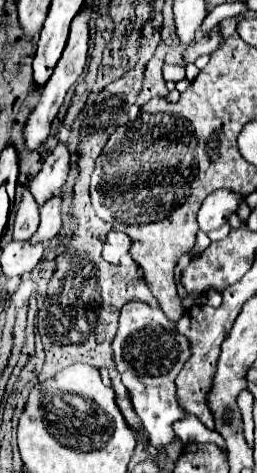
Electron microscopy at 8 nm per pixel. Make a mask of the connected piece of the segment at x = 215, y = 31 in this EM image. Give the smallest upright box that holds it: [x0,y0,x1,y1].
[184,24,222,62]

